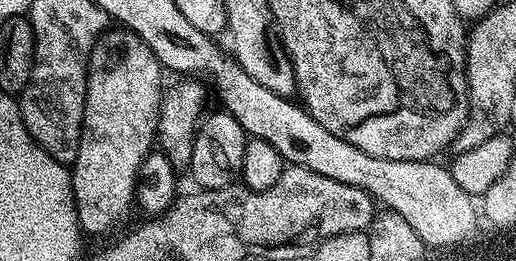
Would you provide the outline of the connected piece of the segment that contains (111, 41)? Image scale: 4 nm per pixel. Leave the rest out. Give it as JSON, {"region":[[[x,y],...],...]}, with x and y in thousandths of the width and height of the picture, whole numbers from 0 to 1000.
{"region":[[[225,100],[202,119],[180,172],[169,238],[169,368],[157,556],[136,644],[149,831],[163,889],[192,893],[207,881],[221,862],[223,839],[236,831],[246,789],[256,789],[264,655],[279,602],[297,575],[304,533],[308,410],[316,398],[320,360],[316,287],[320,291],[318,261],[310,257],[289,172],[281,172],[273,142],[266,142],[242,103]]]}

